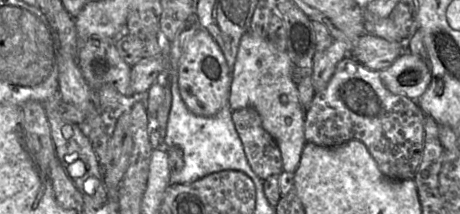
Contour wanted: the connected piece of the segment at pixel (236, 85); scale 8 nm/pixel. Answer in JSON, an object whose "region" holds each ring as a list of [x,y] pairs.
{"region":[[[247,31],[240,40],[229,97],[232,111],[252,107],[259,113],[264,129],[279,146],[283,171],[290,173],[296,171],[307,142],[304,135],[306,110],[300,103],[297,84],[291,79],[292,66],[286,51],[279,51],[267,37]]]}

